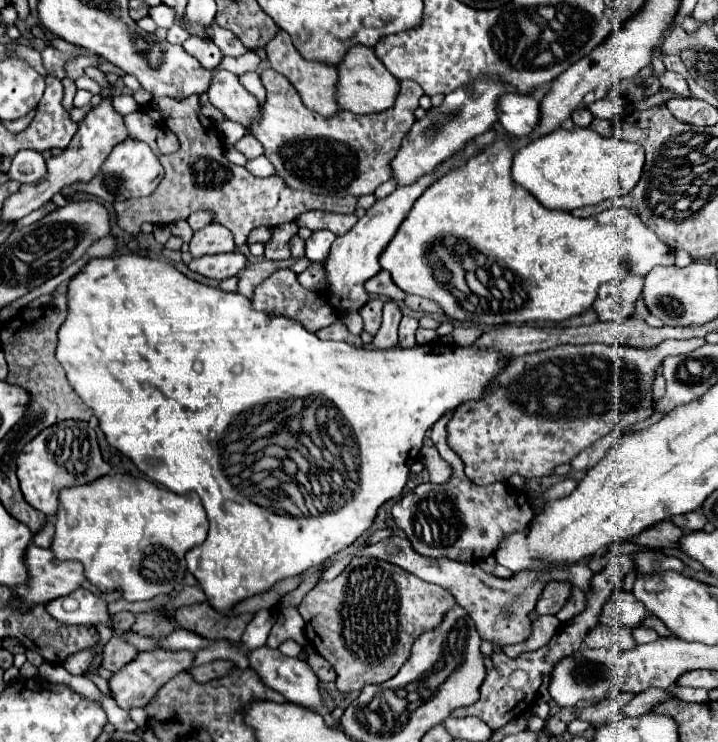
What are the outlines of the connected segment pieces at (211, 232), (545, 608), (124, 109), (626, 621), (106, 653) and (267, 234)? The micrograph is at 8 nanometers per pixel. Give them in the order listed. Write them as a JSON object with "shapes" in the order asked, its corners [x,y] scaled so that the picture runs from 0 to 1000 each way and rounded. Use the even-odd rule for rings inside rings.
{"shapes":[[[[294,301],[294,303],[283,306],[280,311],[272,311],[263,325],[263,333],[266,333],[269,346],[319,341],[327,336],[322,311],[305,301]]],[[[765,783],[756,791],[756,799],[753,799],[751,810],[748,810],[745,823],[751,829],[759,829],[759,826],[770,826],[773,829],[787,815],[792,799],[795,799],[795,788],[790,788],[787,783]]],[[[171,127],[167,129],[160,129],[156,133],[156,142],[159,147],[170,156],[174,156],[194,147],[194,142],[184,128]]],[[[870,794],[857,796],[840,817],[834,840],[854,842],[854,845],[887,845],[904,826],[898,823],[896,813],[890,813],[879,799]]],[[[157,856],[143,875],[143,899],[152,904],[166,904],[171,896],[185,891],[188,883],[191,883],[191,875],[185,869],[180,869],[180,867],[169,864],[169,858]]],[[[358,306],[347,314],[344,327],[372,327],[377,322],[377,311],[372,306]]]]}

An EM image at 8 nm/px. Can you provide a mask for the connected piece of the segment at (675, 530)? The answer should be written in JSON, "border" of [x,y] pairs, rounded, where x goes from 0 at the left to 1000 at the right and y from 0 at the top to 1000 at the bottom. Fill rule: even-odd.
{"border":[[[921,702],[918,708],[907,708],[907,713],[898,713],[887,724],[882,724],[879,729],[887,735],[907,737],[907,740],[943,737],[943,729],[948,721],[951,721],[951,716],[943,708],[937,708],[935,702]]]}

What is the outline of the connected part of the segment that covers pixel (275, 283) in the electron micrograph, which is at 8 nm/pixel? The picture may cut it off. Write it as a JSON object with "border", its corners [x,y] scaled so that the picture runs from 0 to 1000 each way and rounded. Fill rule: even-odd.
{"border":[[[391,363],[389,368],[380,368],[372,379],[366,379],[358,389],[355,389],[355,400],[352,400],[352,411],[361,419],[372,419],[372,422],[389,422],[389,425],[400,425],[405,430],[419,433],[433,449],[461,438],[469,433],[467,416],[461,416],[461,411],[439,392],[428,392],[416,384],[414,371],[405,363]]]}

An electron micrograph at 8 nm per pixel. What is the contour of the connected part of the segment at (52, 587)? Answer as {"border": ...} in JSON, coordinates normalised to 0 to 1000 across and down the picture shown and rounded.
{"border":[[[49,732],[40,735],[35,751],[43,780],[35,791],[24,791],[21,799],[29,802],[38,815],[40,810],[65,813],[96,802],[118,786],[118,770],[110,756],[74,756],[74,745]]]}

